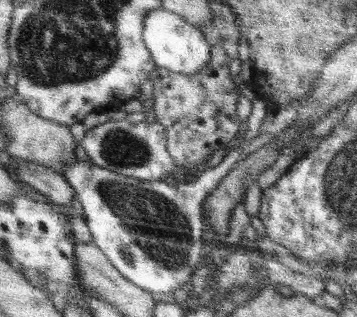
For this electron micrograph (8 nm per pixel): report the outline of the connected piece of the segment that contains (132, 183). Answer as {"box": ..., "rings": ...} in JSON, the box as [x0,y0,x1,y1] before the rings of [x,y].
{"box":[63,144,244,295],"rings":[[[243,144],[239,147],[231,148],[229,152],[225,155],[223,160],[215,167],[202,168],[202,170],[190,180],[183,180],[183,182],[175,184],[168,184],[161,180],[139,180],[131,176],[123,176],[121,174],[109,171],[109,169],[103,169],[99,165],[91,161],[75,161],[71,165],[65,165],[63,169],[63,177],[67,180],[67,183],[73,187],[75,190],[75,197],[81,202],[82,209],[84,211],[85,218],[87,217],[86,225],[89,227],[89,230],[93,236],[93,243],[101,249],[101,252],[107,256],[107,259],[115,266],[115,269],[121,273],[121,275],[127,278],[129,281],[133,282],[134,285],[141,287],[141,289],[153,292],[153,293],[162,293],[165,295],[170,295],[173,291],[178,290],[185,285],[186,283],[191,283],[192,274],[195,269],[198,267],[199,261],[203,256],[203,224],[204,218],[202,215],[202,205],[205,201],[205,198],[209,197],[209,193],[213,192],[217,188],[217,184],[221,181],[221,178],[235,166],[235,164],[244,157],[243,154]]]}

